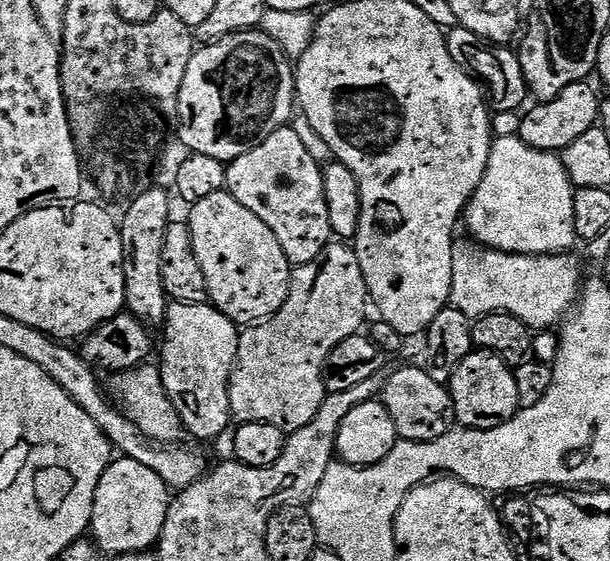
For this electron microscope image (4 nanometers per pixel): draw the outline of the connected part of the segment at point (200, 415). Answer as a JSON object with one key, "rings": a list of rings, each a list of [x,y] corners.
{"rings":[[[210,302],[207,304],[169,303],[168,313],[164,316],[162,325],[164,341],[159,341],[158,367],[162,386],[174,406],[178,410],[178,418],[184,424],[185,433],[189,437],[197,436],[200,440],[216,440],[224,431],[229,431],[228,424],[233,423],[232,411],[228,394],[228,379],[238,354],[238,342],[241,329],[233,320],[226,318]]]}

